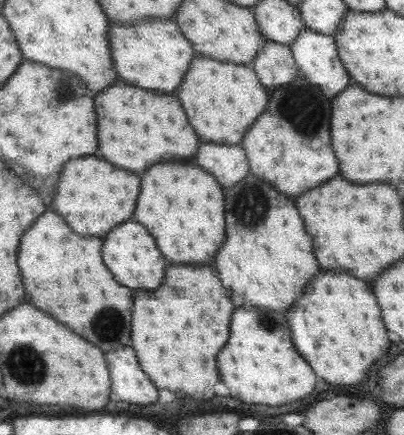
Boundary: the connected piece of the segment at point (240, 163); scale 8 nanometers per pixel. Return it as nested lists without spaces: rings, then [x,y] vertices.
[[[203,142],[199,144],[197,164],[205,168],[207,172],[213,172],[225,188],[231,188],[235,182],[245,178],[251,171],[245,149],[239,145],[217,144],[214,142]]]

